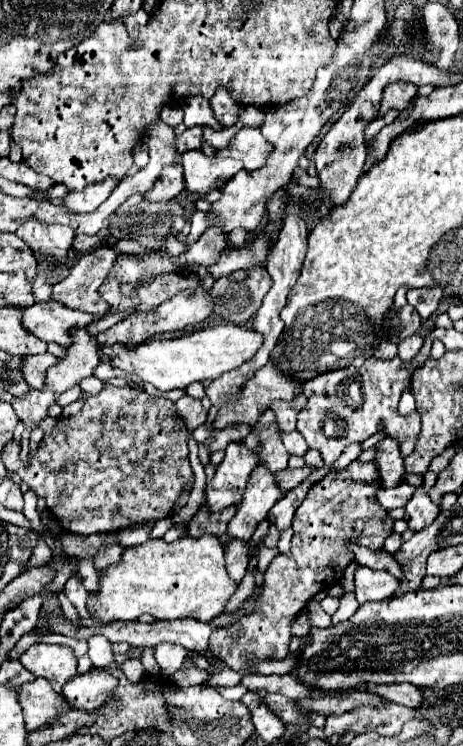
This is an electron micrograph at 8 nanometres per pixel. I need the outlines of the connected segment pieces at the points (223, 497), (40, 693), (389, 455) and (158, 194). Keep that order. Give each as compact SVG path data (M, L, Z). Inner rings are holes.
M231 442L225 450L225 460L215 470L213 480L207 482L205 500L211 510L223 510L239 504L247 488L253 468L259 464L259 454L241 442Z
M45 678L23 684L19 688L19 702L23 702L27 730L47 728L55 718L61 718L71 710L65 696L55 692Z
M385 438L377 444L377 464L379 464L379 478L383 488L399 486L403 482L405 472L405 458L399 450L399 442L395 438Z
M181 164L167 166L167 170L163 170L163 178L159 178L159 182L155 182L155 186L149 192L145 192L145 200L169 202L183 190L183 186L185 186L185 182L183 182Z

